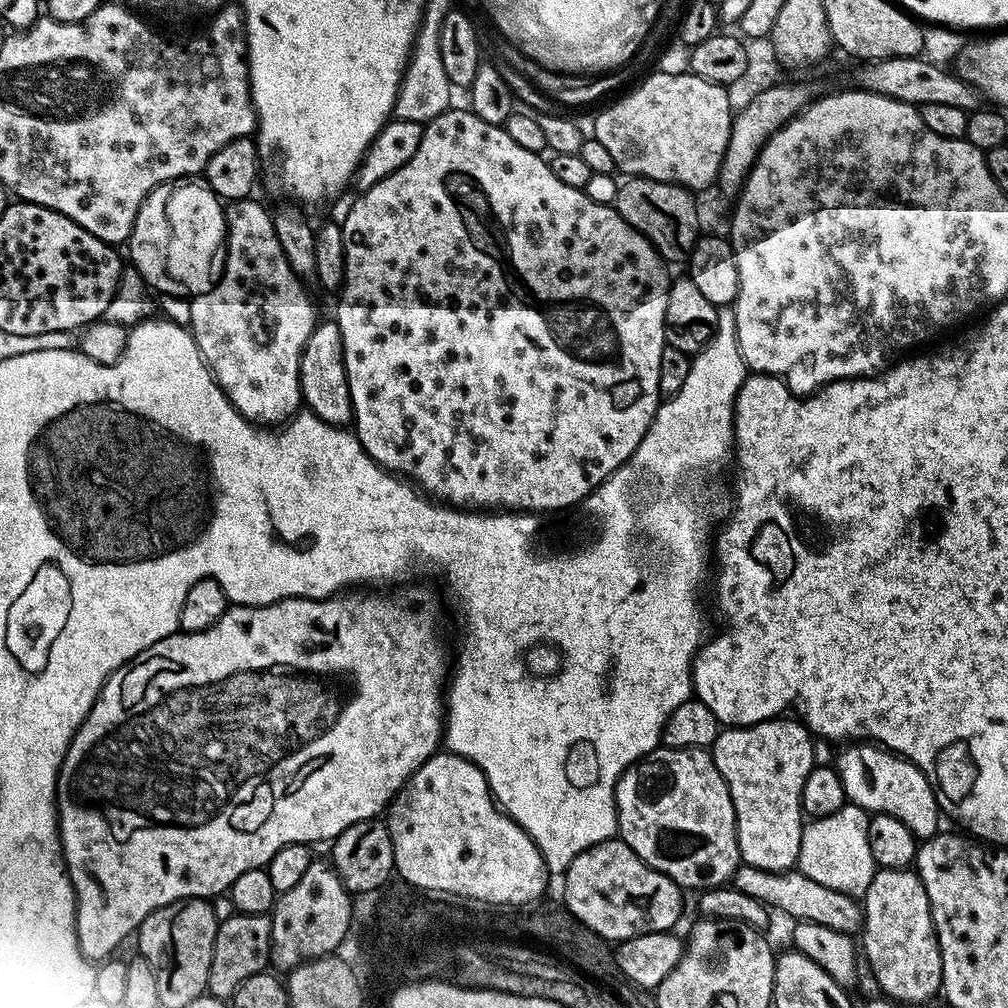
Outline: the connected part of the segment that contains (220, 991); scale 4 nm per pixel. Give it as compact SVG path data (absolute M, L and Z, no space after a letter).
M233 911L216 925L214 954L210 962L208 992L216 999L227 1001L254 974L265 971L272 959L272 918L268 914L246 914Z

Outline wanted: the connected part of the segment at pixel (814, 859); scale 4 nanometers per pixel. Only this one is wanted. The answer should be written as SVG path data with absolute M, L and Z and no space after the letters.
M846 802L832 815L807 821L802 838L799 839L797 871L806 874L814 882L821 882L822 886L829 886L832 890L857 898L863 897L878 870L877 862L870 851L869 819L869 813L863 808Z

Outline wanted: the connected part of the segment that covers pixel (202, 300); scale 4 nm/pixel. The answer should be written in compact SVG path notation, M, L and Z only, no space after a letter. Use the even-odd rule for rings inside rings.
M256 198L229 203L226 208L226 255L222 260L222 271L209 292L189 303L192 305L188 308L187 323L202 358L208 363L213 378L228 401L257 426L279 426L291 420L302 408L302 350L308 335L318 323L316 308L304 284L305 281L296 275L286 260L282 242L278 242L278 234L274 230L272 212L264 209Z

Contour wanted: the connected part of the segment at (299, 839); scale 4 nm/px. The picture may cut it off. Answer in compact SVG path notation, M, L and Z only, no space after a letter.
M404 588L397 596L363 596L363 591L348 590L343 594L330 596L326 600L305 600L293 598L291 600L277 600L274 604L263 606L229 606L210 626L201 632L182 632L177 630L173 636L165 640L154 642L136 657L134 663L128 667L122 667L116 671L100 692L100 697L94 702L94 706L86 714L86 718L80 724L80 729L74 734L74 738L68 747L68 753L64 755L64 761L60 767L60 773L56 779L56 814L60 821L60 845L64 851L64 865L68 867L68 877L72 879L72 889L76 891L76 933L82 954L90 961L104 962L113 955L112 952L124 939L131 937L139 929L140 923L151 912L162 906L172 904L176 900L185 898L213 898L219 892L227 893L238 874L246 874L246 870L264 868L282 850L282 846L291 844L319 845L319 840L331 842L335 840L342 830L354 826L354 822L363 820L375 820L392 803L396 793L403 788L404 783L412 777L421 766L435 756L442 744L442 733L446 723L446 700L442 693L446 688L446 672L444 676L444 644L436 633L436 604L432 596L424 588Z

